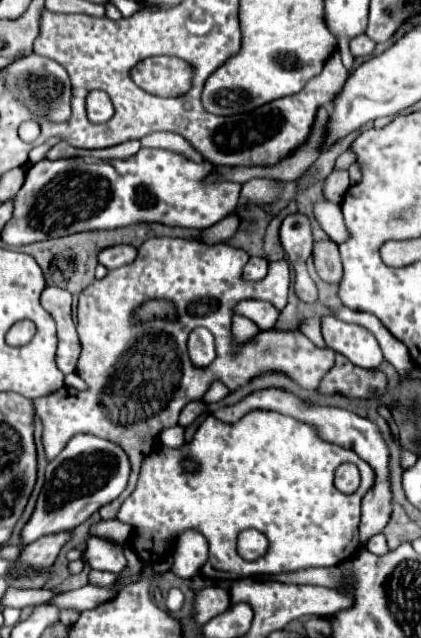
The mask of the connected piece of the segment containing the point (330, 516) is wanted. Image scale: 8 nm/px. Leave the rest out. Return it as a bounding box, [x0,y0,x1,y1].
[116,410,374,580]

